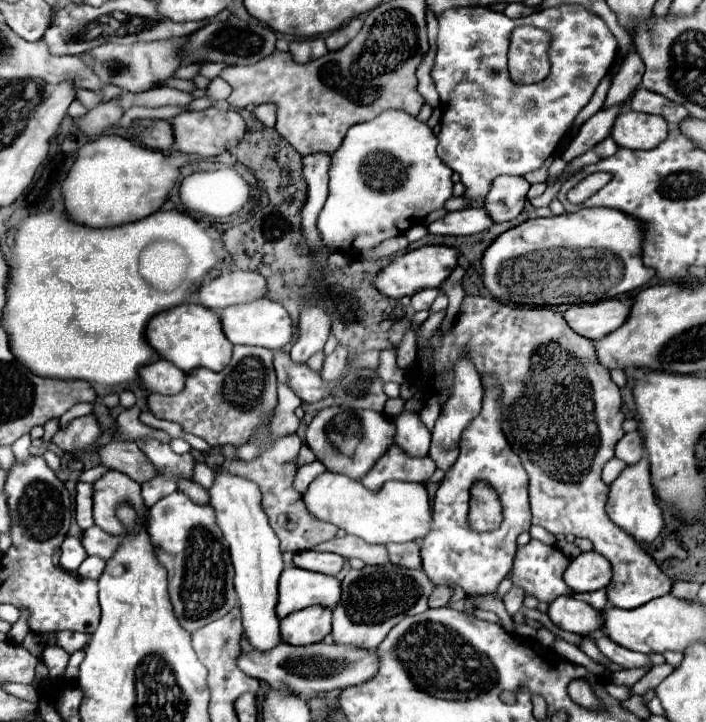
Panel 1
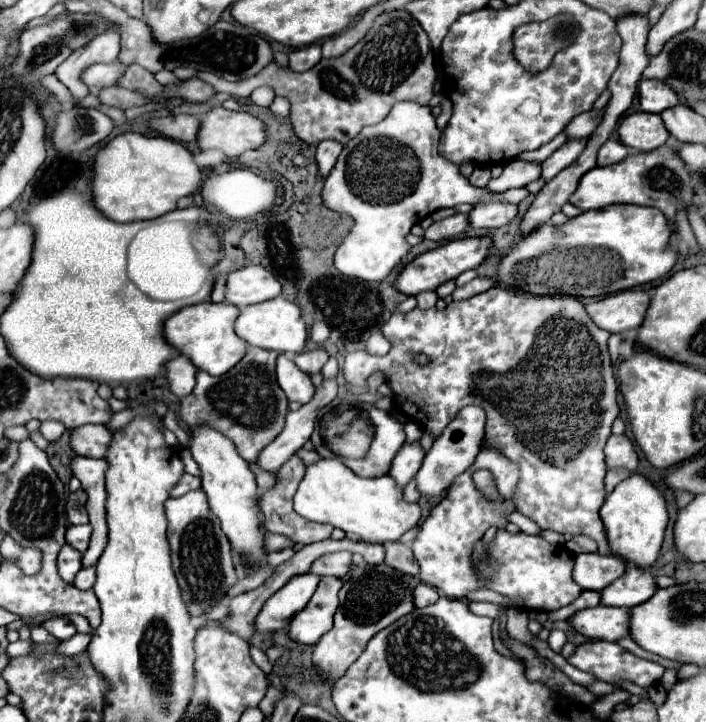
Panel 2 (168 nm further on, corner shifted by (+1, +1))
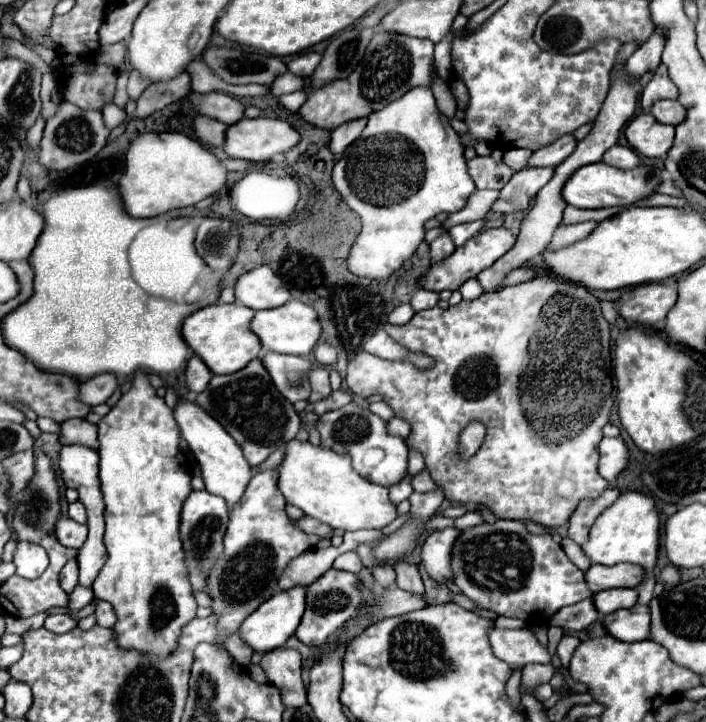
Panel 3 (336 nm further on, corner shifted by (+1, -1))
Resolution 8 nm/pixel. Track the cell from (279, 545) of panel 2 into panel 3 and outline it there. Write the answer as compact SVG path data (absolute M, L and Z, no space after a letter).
M260 470L252 476L242 500L230 512L230 524L228 524L228 530L224 536L224 554L218 558L218 562L214 564L214 568L208 576L208 592L214 600L212 612L218 616L218 626L222 630L222 636L238 630L242 620L246 616L250 616L262 602L266 602L278 590L276 588L278 576L286 568L286 564L292 558L300 556L302 552L314 548L318 542L316 536L308 536L292 524L292 520L284 512L284 504L286 504L286 500L276 484L276 470Z

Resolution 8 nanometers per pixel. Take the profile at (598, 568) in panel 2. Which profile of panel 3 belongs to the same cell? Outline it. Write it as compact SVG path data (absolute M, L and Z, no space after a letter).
M592 564L586 570L586 584L596 594L608 588L636 588L644 578L644 570L636 564L600 566Z

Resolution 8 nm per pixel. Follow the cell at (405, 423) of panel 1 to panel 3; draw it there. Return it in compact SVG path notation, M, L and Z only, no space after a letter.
M404 476L404 480L400 480L400 484L394 484L390 488L390 500L394 504L400 504L402 500L406 500L412 494L412 484L410 484L410 476Z

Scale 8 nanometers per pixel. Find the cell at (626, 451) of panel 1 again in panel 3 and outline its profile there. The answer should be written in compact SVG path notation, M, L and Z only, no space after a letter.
M620 436L618 438L602 438L598 448L600 448L598 472L608 482L614 482L618 478L618 474L628 466L628 448Z

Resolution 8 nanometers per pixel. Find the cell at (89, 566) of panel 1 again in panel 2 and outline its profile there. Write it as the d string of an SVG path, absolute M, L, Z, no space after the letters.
M92 568L92 570L80 570L80 572L76 574L74 586L80 588L80 590L90 590L90 588L94 586L94 578L96 578L94 572L96 572L94 568Z

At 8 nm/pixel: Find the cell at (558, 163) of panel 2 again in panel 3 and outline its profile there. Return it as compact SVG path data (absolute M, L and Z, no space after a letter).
M526 168L514 172L508 184L500 190L500 198L494 202L492 212L516 212L528 208L530 200L538 194L538 190L550 182L554 176L554 168Z

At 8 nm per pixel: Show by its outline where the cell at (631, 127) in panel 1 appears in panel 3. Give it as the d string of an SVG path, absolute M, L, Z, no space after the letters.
M640 114L628 122L624 136L638 154L658 158L672 146L674 128L668 124L660 124L652 114Z

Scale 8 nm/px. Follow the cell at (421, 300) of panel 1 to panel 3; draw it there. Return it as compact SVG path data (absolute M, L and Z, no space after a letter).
M418 290L412 300L410 300L412 308L418 310L426 310L426 308L434 308L438 304L438 292L430 292L430 290Z

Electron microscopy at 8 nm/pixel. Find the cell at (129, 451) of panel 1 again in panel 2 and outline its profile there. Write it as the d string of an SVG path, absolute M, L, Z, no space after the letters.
M86 424L70 432L70 448L74 454L88 458L104 458L112 432L100 424Z

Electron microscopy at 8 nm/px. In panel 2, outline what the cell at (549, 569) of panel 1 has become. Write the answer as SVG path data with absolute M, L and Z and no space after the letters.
M498 530L490 544L478 540L470 556L474 572L486 582L486 588L510 598L520 610L552 612L572 604L582 588L572 580L574 554L566 546L552 546L542 536Z

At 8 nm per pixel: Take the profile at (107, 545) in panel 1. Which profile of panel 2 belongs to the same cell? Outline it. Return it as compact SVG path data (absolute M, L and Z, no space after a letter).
M84 524L84 526L70 526L66 530L66 542L70 546L74 546L78 552L84 552L88 548L90 542L90 534L92 534L92 526Z

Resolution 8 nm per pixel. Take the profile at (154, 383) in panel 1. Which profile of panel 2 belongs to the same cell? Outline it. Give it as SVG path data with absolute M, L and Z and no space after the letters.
M178 356L172 362L168 362L170 390L180 398L188 396L196 386L196 380L194 380L196 372L198 372L198 368L194 368L186 356Z

